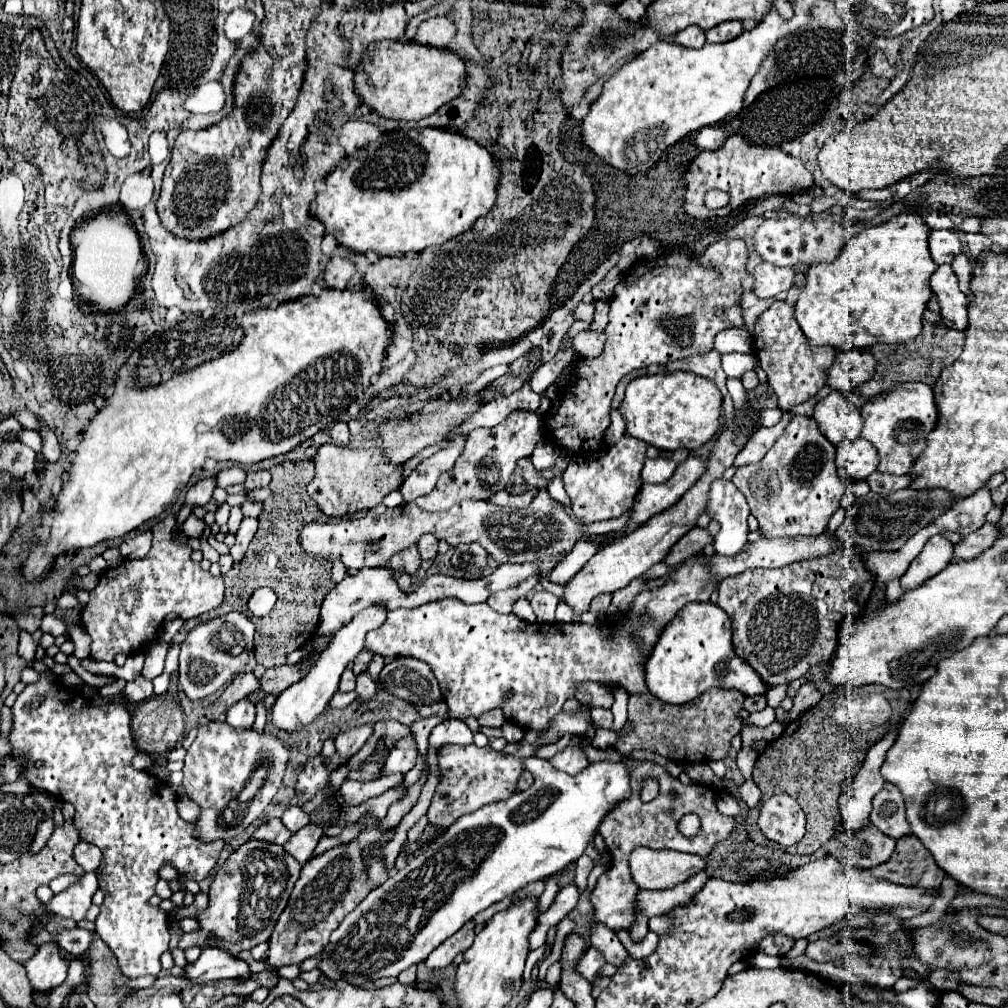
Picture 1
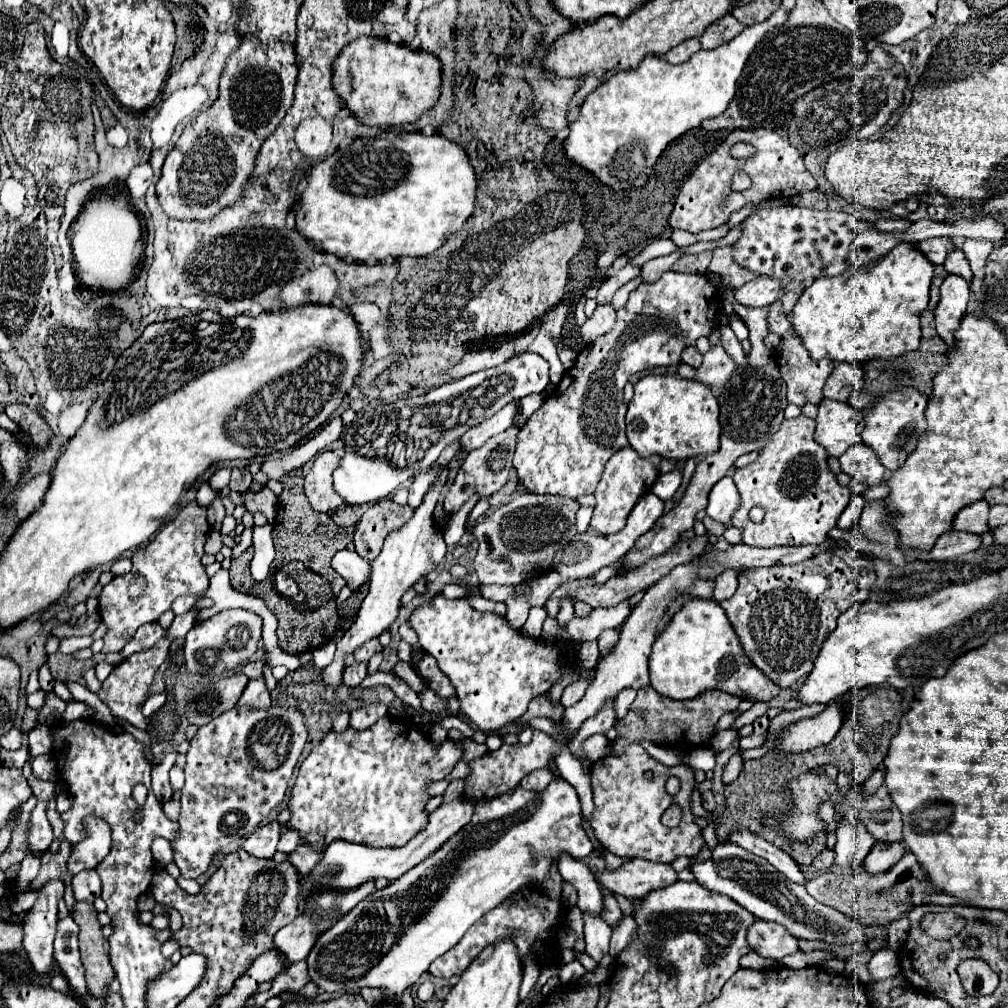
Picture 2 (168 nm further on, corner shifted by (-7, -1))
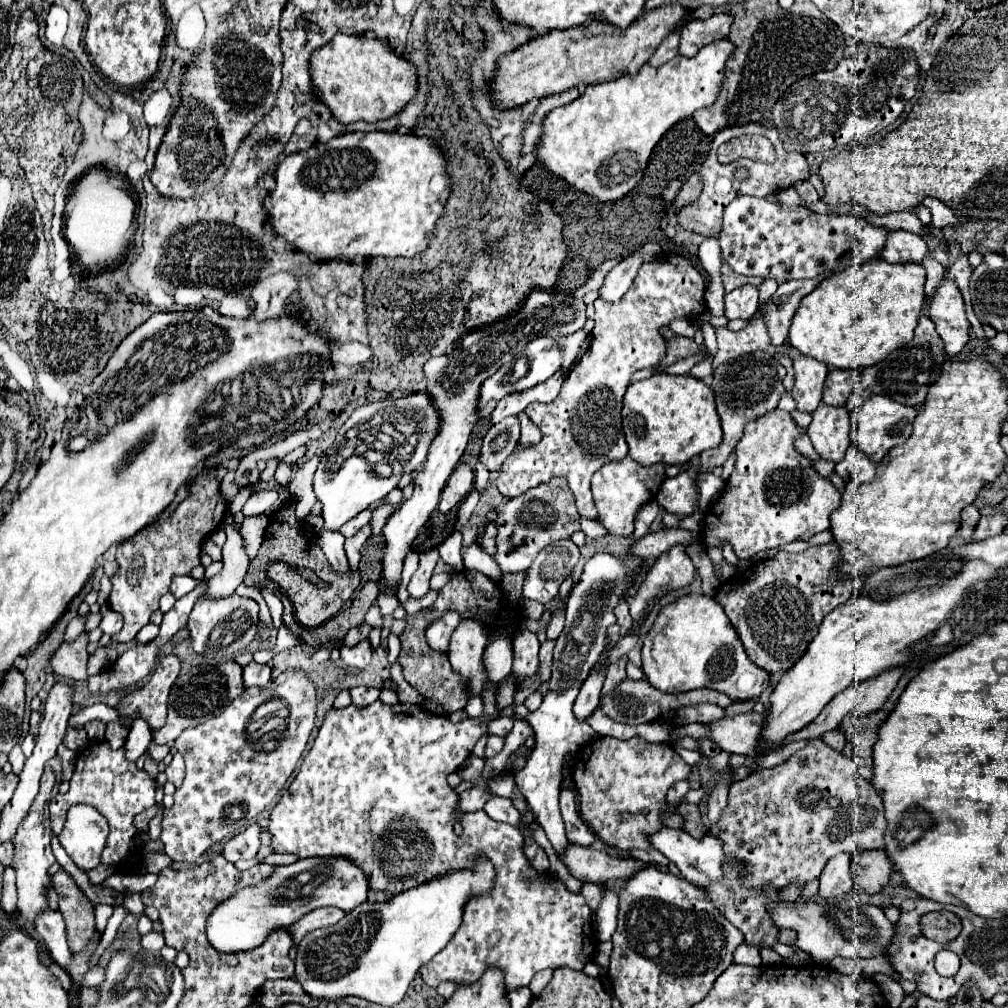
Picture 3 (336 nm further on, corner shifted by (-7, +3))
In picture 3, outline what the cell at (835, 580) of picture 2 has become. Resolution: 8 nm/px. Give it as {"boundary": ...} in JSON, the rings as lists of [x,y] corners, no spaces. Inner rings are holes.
{"boundary":[[[836,543],[812,545],[802,553],[780,551],[774,559],[758,561],[748,571],[736,573],[734,577],[730,577],[728,581],[724,581],[718,587],[718,593],[714,595],[714,599],[718,599],[718,603],[722,605],[722,609],[728,615],[728,619],[732,621],[752,663],[766,669],[768,673],[788,671],[788,667],[792,667],[792,663],[796,663],[796,659],[800,659],[800,655],[804,655],[804,651],[806,651],[808,643],[814,639],[822,619],[836,605],[846,603],[856,593],[854,583],[858,579],[840,577],[836,571],[838,559],[840,559],[840,551],[838,551]]]}

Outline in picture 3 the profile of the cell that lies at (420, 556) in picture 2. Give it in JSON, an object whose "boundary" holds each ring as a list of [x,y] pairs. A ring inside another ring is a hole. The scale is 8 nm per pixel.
{"boundary":[[[530,291],[530,295],[524,299],[518,311],[514,311],[512,315],[492,325],[484,325],[464,335],[458,341],[458,349],[454,349],[454,353],[434,357],[424,365],[424,377],[428,381],[426,393],[430,395],[430,399],[434,401],[434,407],[440,413],[440,427],[428,447],[424,469],[414,479],[414,495],[408,501],[404,501],[396,509],[396,515],[392,515],[384,525],[386,551],[384,551],[382,565],[384,565],[386,585],[400,583],[402,559],[406,557],[406,553],[412,551],[412,541],[416,539],[418,531],[426,525],[430,513],[438,507],[440,493],[468,445],[470,433],[480,419],[480,411],[478,411],[480,385],[490,375],[494,375],[504,363],[510,363],[516,357],[516,353],[524,349],[534,337],[546,335],[554,327],[558,327],[558,337],[562,337],[562,335],[582,329],[584,323],[586,323],[584,299],[574,299],[574,295],[564,293],[564,291],[562,293],[560,291]],[[552,313],[558,313],[558,317],[554,317]]]}

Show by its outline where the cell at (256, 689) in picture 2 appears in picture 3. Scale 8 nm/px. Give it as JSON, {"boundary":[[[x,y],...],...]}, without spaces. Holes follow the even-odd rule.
{"boundary":[[[250,661],[242,669],[244,669],[244,687],[264,685],[270,681],[270,667],[268,665],[260,665],[256,661]]]}

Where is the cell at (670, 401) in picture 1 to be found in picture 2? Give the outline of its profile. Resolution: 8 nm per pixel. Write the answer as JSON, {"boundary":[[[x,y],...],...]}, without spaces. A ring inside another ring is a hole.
{"boundary":[[[646,375],[634,385],[634,397],[628,403],[626,435],[628,443],[644,457],[660,455],[664,459],[690,459],[714,453],[720,437],[720,407],[710,387],[678,375]]]}

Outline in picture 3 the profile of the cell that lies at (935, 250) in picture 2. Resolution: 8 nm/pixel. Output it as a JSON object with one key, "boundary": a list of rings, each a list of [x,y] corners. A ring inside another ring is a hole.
{"boundary":[[[890,231],[882,251],[876,257],[888,263],[906,263],[906,261],[920,263],[926,253],[928,253],[926,241],[920,235],[910,231]]]}

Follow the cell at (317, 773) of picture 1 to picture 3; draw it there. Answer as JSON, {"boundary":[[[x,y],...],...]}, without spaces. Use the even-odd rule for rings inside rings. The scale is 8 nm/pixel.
{"boundary":[[[485,668],[480,669],[480,689],[482,693],[476,696],[483,701],[482,715],[468,717],[460,723],[452,723],[448,715],[436,715],[412,703],[386,705],[378,699],[368,707],[332,707],[324,717],[300,771],[272,809],[266,831],[272,835],[270,847],[274,853],[294,853],[298,857],[344,857],[366,873],[368,889],[384,891],[388,895],[398,895],[440,875],[472,869],[480,857],[490,859],[496,871],[494,887],[488,893],[474,895],[466,901],[462,925],[444,951],[420,967],[420,975],[428,987],[438,987],[442,981],[472,985],[484,971],[496,967],[504,973],[506,991],[514,991],[526,987],[540,969],[568,965],[574,971],[582,971],[586,963],[594,961],[596,939],[592,931],[592,911],[582,893],[572,893],[562,879],[550,873],[538,873],[528,863],[522,847],[524,837],[518,827],[492,821],[484,811],[458,811],[460,797],[446,783],[446,777],[464,765],[476,741],[482,735],[488,735],[488,723],[500,717],[495,705],[496,684],[488,679]],[[454,823],[462,823],[462,837],[454,833]]]}

